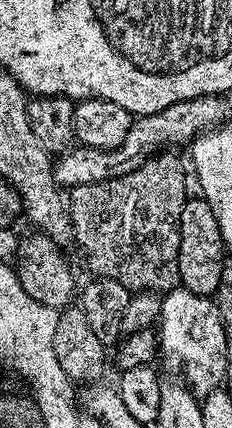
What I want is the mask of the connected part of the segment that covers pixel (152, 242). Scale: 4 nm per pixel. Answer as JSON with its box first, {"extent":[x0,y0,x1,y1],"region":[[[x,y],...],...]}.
{"extent":[66,153,190,293],"region":[[[157,153],[148,159],[141,167],[134,169],[130,173],[126,173],[117,179],[110,181],[102,181],[94,185],[78,185],[71,188],[66,195],[66,206],[68,215],[72,219],[72,234],[74,236],[75,246],[80,246],[84,250],[84,259],[88,262],[88,267],[93,272],[93,276],[101,279],[113,279],[118,281],[124,287],[127,287],[129,292],[157,292],[167,293],[176,290],[181,286],[180,274],[178,273],[178,245],[180,244],[180,218],[182,217],[182,209],[184,204],[190,198],[188,192],[188,183],[184,180],[184,167],[180,164],[180,159],[176,153]]]}

